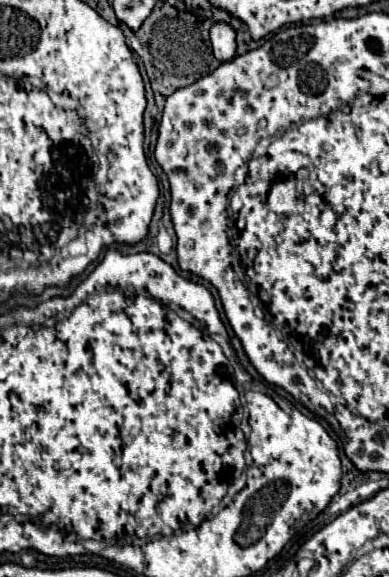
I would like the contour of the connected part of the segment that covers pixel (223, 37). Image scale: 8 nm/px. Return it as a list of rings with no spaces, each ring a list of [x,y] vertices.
[[[225,21],[215,23],[211,27],[211,45],[213,45],[213,55],[219,61],[231,61],[235,57],[235,51],[237,51],[235,29]]]

